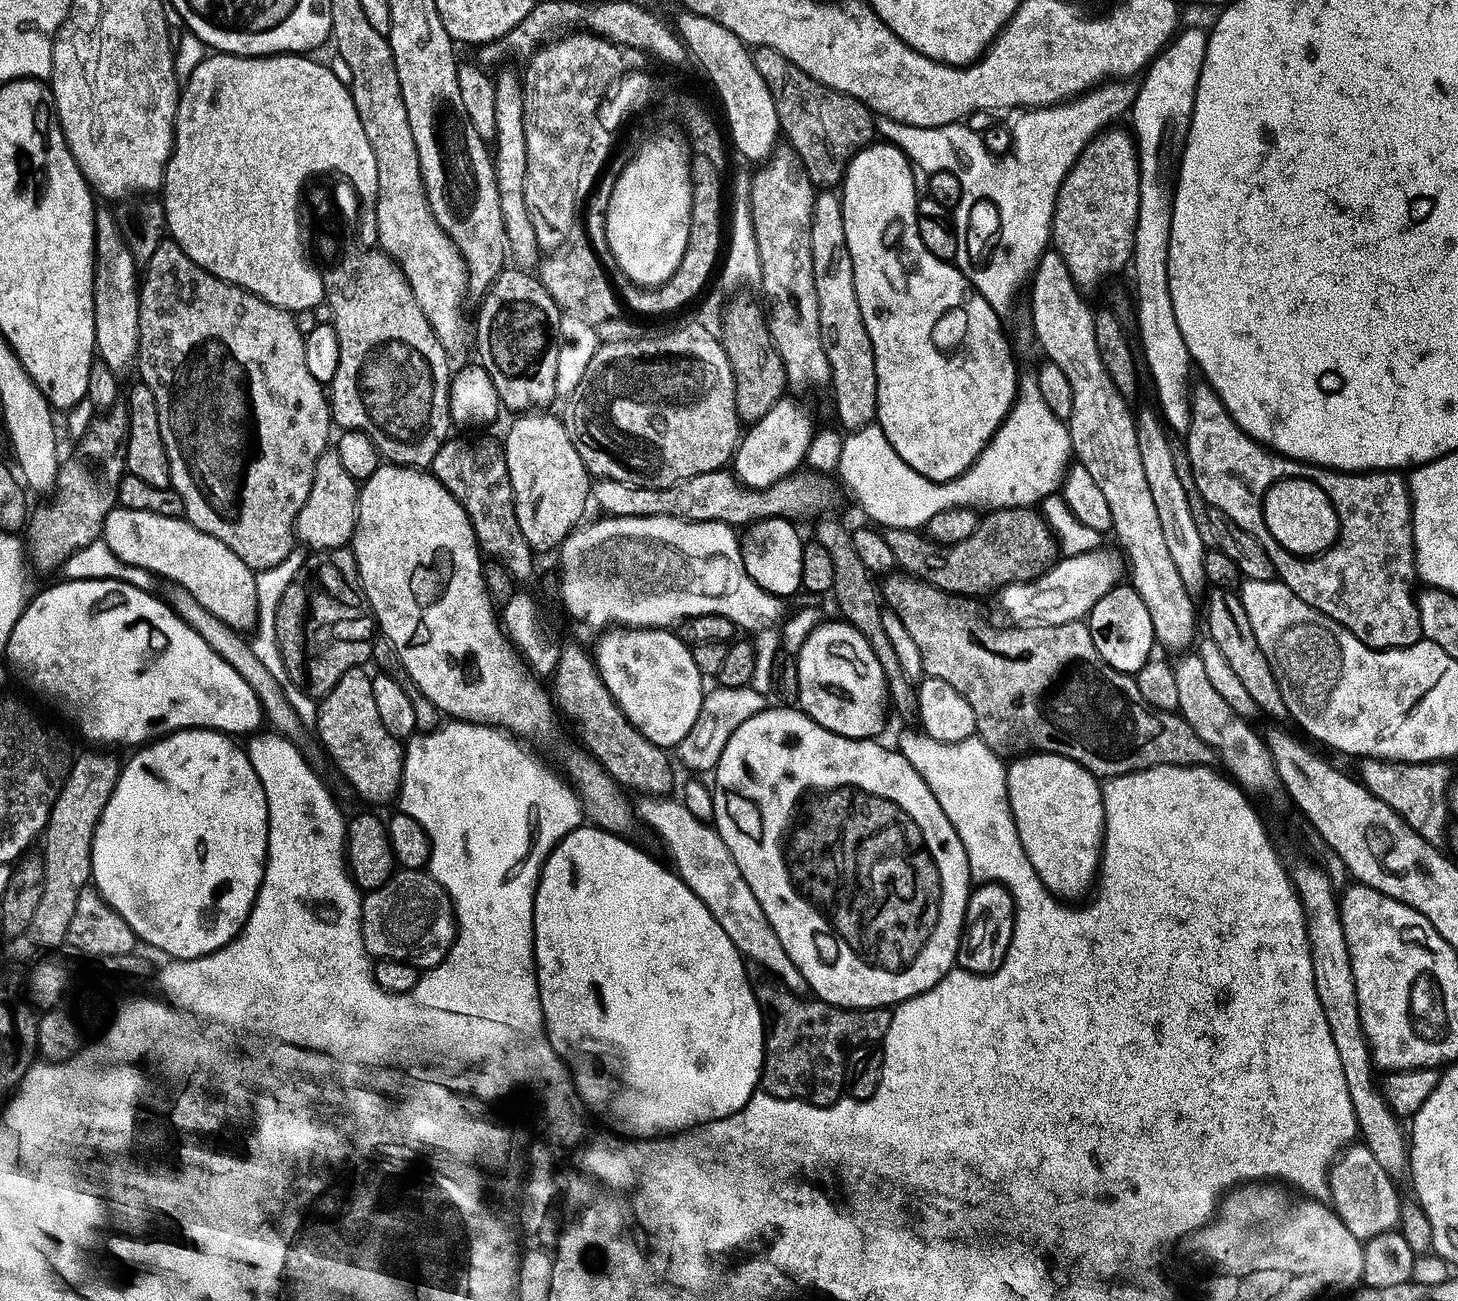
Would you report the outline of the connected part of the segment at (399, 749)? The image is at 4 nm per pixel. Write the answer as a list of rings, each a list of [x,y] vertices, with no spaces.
[[[356,668],[329,696],[323,697],[318,704],[318,715],[314,725],[315,731],[320,731],[320,740],[328,751],[333,762],[340,767],[340,772],[352,783],[352,788],[368,804],[388,804],[397,799],[400,794],[400,784],[404,780],[404,753],[405,745],[393,737],[386,726],[382,724],[381,715],[378,714],[377,703],[374,700],[373,677],[366,674],[364,668]]]

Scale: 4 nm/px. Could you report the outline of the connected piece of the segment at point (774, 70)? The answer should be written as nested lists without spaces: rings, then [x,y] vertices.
[[[773,48],[755,49],[754,55],[758,74],[762,74],[766,86],[770,86],[783,139],[799,156],[804,173],[817,189],[839,189],[852,159],[877,139],[878,120],[872,109],[853,96],[819,84]]]

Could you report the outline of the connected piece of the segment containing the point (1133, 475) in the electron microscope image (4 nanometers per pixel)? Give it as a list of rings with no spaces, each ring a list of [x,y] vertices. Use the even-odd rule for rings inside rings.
[[[1055,250],[1045,252],[1040,259],[1031,288],[1032,326],[1036,330],[1036,340],[1044,347],[1044,356],[1056,363],[1062,373],[1066,374],[1074,392],[1070,431],[1075,459],[1079,467],[1090,470],[1094,482],[1098,482],[1098,490],[1102,490],[1106,502],[1110,502],[1114,536],[1120,539],[1119,547],[1130,565],[1131,587],[1135,588],[1142,602],[1146,602],[1146,610],[1150,610],[1150,622],[1154,622],[1157,645],[1161,649],[1188,648],[1193,643],[1193,647],[1198,640],[1196,604],[1192,601],[1195,599],[1182,582],[1182,574],[1178,574],[1178,566],[1174,566],[1174,558],[1170,558],[1170,549],[1166,547],[1166,538],[1162,535],[1162,522],[1158,522],[1158,509],[1154,507],[1154,497],[1150,494],[1150,485],[1146,482],[1146,469],[1142,466],[1142,450],[1138,450],[1137,417],[1128,409],[1131,408],[1129,401],[1124,399],[1118,386],[1114,386],[1110,374],[1106,374],[1102,354],[1098,354],[1096,312],[1084,301],[1085,293],[1074,282],[1070,266],[1066,266],[1066,262]]]

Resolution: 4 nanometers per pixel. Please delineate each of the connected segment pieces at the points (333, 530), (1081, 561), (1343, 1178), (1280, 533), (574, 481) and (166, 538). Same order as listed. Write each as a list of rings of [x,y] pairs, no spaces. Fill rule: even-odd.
[[[336,450],[322,454],[314,474],[314,490],[302,508],[296,523],[296,535],[305,549],[313,548],[316,554],[336,554],[351,545],[356,533],[356,519],[360,509],[361,485],[350,476]]]
[[[1119,551],[1084,552],[1081,556],[1068,556],[1048,569],[1031,584],[1012,584],[999,593],[998,599],[1016,626],[1066,626],[1087,621],[1089,614],[1115,588],[1121,587],[1126,576],[1126,560]]]
[[[1353,1143],[1340,1153],[1328,1176],[1328,1190],[1331,1207],[1354,1238],[1367,1242],[1400,1228],[1401,1189],[1363,1143]]]
[[[1280,480],[1272,484],[1262,500],[1262,516],[1272,534],[1300,556],[1316,556],[1328,550],[1338,538],[1338,516],[1328,498],[1314,486],[1300,480]]]
[[[524,414],[508,432],[508,440],[503,441],[506,454],[506,466],[510,466],[510,482],[514,490],[514,502],[518,514],[518,526],[522,526],[522,534],[526,534],[526,542],[533,553],[555,553],[560,545],[581,527],[584,515],[590,508],[590,497],[594,487],[593,477],[588,475],[582,462],[582,454],[574,446],[568,433],[568,424],[560,421],[552,414]]]
[[[118,506],[106,518],[102,539],[122,563],[146,570],[161,581],[169,580],[170,583],[176,584],[174,586],[188,591],[214,618],[220,619],[236,633],[248,634],[255,629],[260,619],[256,589],[257,573],[253,572],[250,566],[246,566],[246,562],[242,562],[242,558],[238,558],[238,554],[234,554],[230,546],[198,530],[186,519],[159,517],[157,513],[139,512]]]

